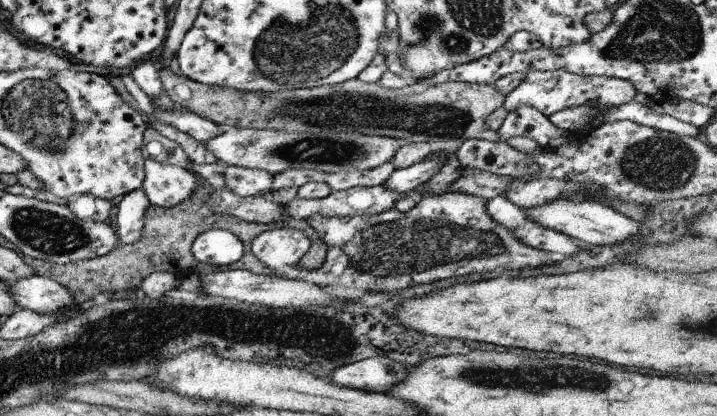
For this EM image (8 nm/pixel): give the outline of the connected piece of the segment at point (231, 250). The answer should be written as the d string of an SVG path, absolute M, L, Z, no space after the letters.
M226 229L209 230L197 236L191 250L198 262L214 266L230 266L244 254L242 242Z

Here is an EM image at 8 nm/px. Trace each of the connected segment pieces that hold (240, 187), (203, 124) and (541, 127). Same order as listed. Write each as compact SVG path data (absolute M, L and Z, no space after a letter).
M227 165L224 177L227 187L239 197L267 196L274 175L266 170Z
M153 106L154 122L166 122L186 134L190 134L198 142L206 144L211 138L220 136L225 131L222 125L216 124L211 120L202 118L188 109L182 109L180 106L174 110L162 110L160 106Z
M520 106L518 110L509 112L498 133L502 140L512 138L512 136L532 138L542 148L550 151L556 150L568 142L564 132L554 126L549 117L544 116L540 110L531 106Z

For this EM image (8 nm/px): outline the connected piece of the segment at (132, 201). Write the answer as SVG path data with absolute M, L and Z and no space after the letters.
M143 188L133 190L123 196L122 201L116 206L116 226L122 245L134 244L142 236L146 210L150 202Z

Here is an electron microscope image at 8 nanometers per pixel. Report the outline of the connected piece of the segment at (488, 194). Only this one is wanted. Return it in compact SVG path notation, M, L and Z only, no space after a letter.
M481 170L462 172L460 178L452 184L450 191L460 191L470 196L478 196L484 200L504 195L508 186L514 182L513 178L498 176Z

